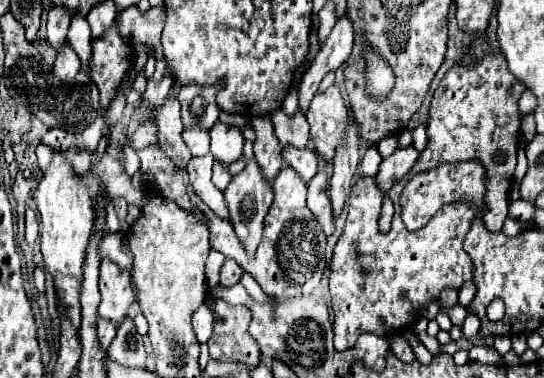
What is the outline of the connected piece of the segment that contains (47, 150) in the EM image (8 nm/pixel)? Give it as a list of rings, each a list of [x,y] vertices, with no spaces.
[[[38,144],[38,148],[36,148],[36,156],[38,156],[38,166],[40,166],[40,170],[42,170],[42,172],[46,172],[46,170],[48,170],[48,166],[50,166],[50,162],[52,162],[52,156],[54,156],[54,154],[58,154],[54,148],[44,146],[44,144]]]

